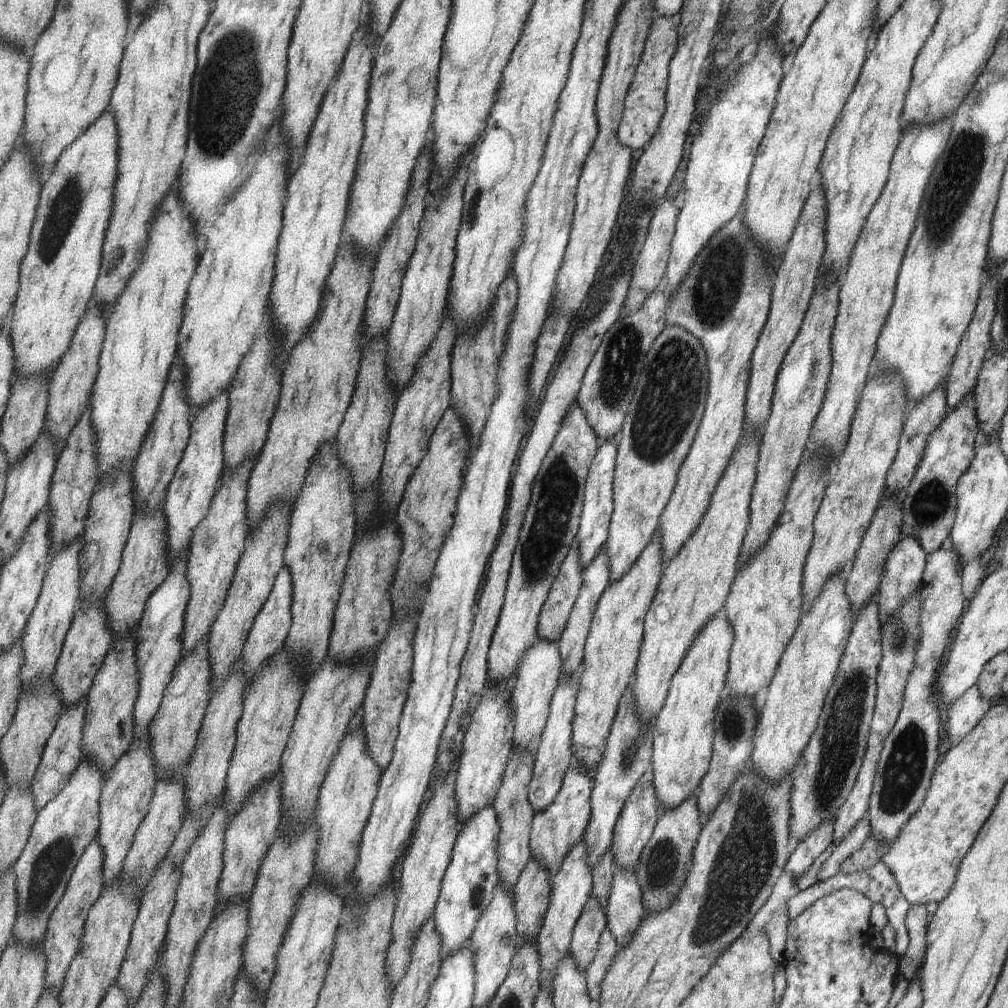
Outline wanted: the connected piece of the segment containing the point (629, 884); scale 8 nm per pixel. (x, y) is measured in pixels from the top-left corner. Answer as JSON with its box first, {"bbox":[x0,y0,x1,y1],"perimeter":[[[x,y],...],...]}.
{"bbox":[606,868,647,948],"perimeter":[[[618,868],[615,872],[606,909],[608,929],[614,933],[621,948],[633,940],[635,932],[646,920],[647,909],[643,900],[642,881],[636,870]]]}

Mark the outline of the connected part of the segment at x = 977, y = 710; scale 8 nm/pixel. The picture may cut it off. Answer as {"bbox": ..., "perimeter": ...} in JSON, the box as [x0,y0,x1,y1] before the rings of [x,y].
{"bbox":[945,685,989,741],"perimeter":[[[975,685],[971,686],[963,696],[947,706],[945,728],[949,739],[957,741],[967,736],[989,708],[989,702],[979,696]]]}

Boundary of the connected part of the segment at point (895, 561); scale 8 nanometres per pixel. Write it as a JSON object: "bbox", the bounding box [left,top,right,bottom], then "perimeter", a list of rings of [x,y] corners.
{"bbox":[875,536,925,624],"perimeter":[[[902,536],[899,542],[897,542],[889,552],[885,560],[885,565],[883,566],[883,572],[881,572],[879,586],[877,586],[877,593],[875,595],[880,624],[883,623],[883,620],[887,620],[893,612],[897,612],[897,610],[901,608],[901,604],[903,604],[917,588],[921,588],[921,574],[925,567],[925,556],[921,544],[919,544],[913,536]]]}

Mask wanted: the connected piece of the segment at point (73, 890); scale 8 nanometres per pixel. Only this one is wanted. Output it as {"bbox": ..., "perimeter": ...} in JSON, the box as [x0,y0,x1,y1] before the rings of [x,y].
{"bbox":[43,841,107,988],"perimeter":[[[94,841],[87,848],[86,855],[79,860],[75,868],[74,876],[71,876],[70,887],[67,888],[66,896],[63,896],[62,903],[55,908],[51,916],[50,924],[44,939],[43,952],[47,956],[47,986],[46,988],[64,988],[67,972],[71,964],[81,951],[82,939],[86,931],[87,918],[95,902],[102,896],[105,881],[107,852],[103,846]]]}

